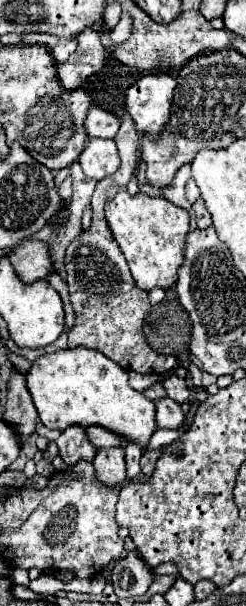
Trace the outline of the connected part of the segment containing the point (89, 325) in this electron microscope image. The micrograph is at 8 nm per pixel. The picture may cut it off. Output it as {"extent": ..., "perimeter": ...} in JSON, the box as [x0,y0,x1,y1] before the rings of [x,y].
{"extent":[66,115,176,375],"perimeter":[[[124,115],[122,127],[114,141],[118,145],[122,165],[114,175],[108,175],[108,179],[96,183],[96,191],[92,197],[92,225],[88,233],[80,233],[78,237],[74,237],[66,249],[66,283],[70,289],[72,307],[76,311],[76,323],[68,333],[68,349],[90,347],[104,353],[124,369],[162,375],[174,367],[176,359],[164,359],[164,355],[156,355],[156,351],[148,347],[144,331],[140,331],[140,327],[144,327],[144,319],[148,317],[148,293],[136,287],[126,259],[104,219],[104,203],[108,203],[108,199],[112,199],[116,191],[128,185],[138,165],[136,151],[140,135],[136,133],[134,123],[128,115]]]}

